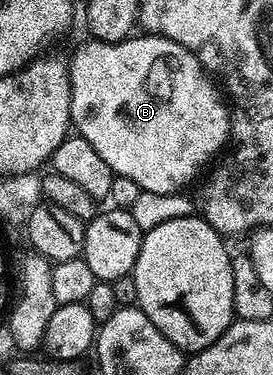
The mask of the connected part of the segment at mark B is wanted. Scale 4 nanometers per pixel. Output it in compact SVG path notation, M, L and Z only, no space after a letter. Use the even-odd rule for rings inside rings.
M138 33L120 43L105 43L95 38L88 41L68 61L73 130L108 161L115 175L136 181L142 191L179 193L186 189L198 170L213 155L221 156L222 146L231 142L232 111L219 84L184 45L163 35Z

